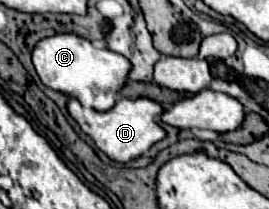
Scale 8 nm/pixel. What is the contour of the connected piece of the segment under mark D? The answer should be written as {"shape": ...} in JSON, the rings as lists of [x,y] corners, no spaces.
{"shape":[[[121,96],[121,98],[117,98],[115,106],[105,112],[85,108],[75,98],[69,98],[67,110],[73,116],[73,120],[79,124],[79,128],[95,142],[95,146],[115,162],[129,162],[129,160],[141,156],[143,152],[147,152],[155,142],[165,138],[165,130],[159,126],[159,114],[163,108],[149,98]]]}

